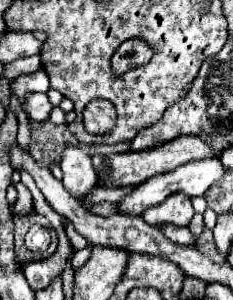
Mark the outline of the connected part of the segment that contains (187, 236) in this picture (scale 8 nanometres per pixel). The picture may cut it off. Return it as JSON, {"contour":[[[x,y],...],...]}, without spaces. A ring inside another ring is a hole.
{"contour":[[[164,225],[159,230],[171,241],[182,245],[194,245],[197,237],[186,227],[176,227],[174,225]]]}

